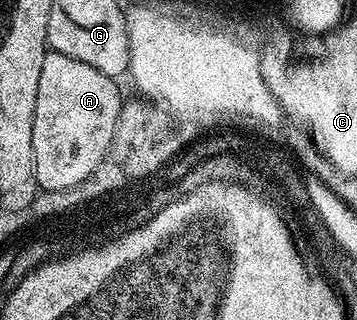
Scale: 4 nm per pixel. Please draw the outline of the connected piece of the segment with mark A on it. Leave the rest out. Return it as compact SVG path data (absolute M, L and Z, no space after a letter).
M50 50L43 59L36 95L31 147L35 151L35 179L42 190L67 189L83 183L104 161L115 136L123 104L118 80L87 63Z

